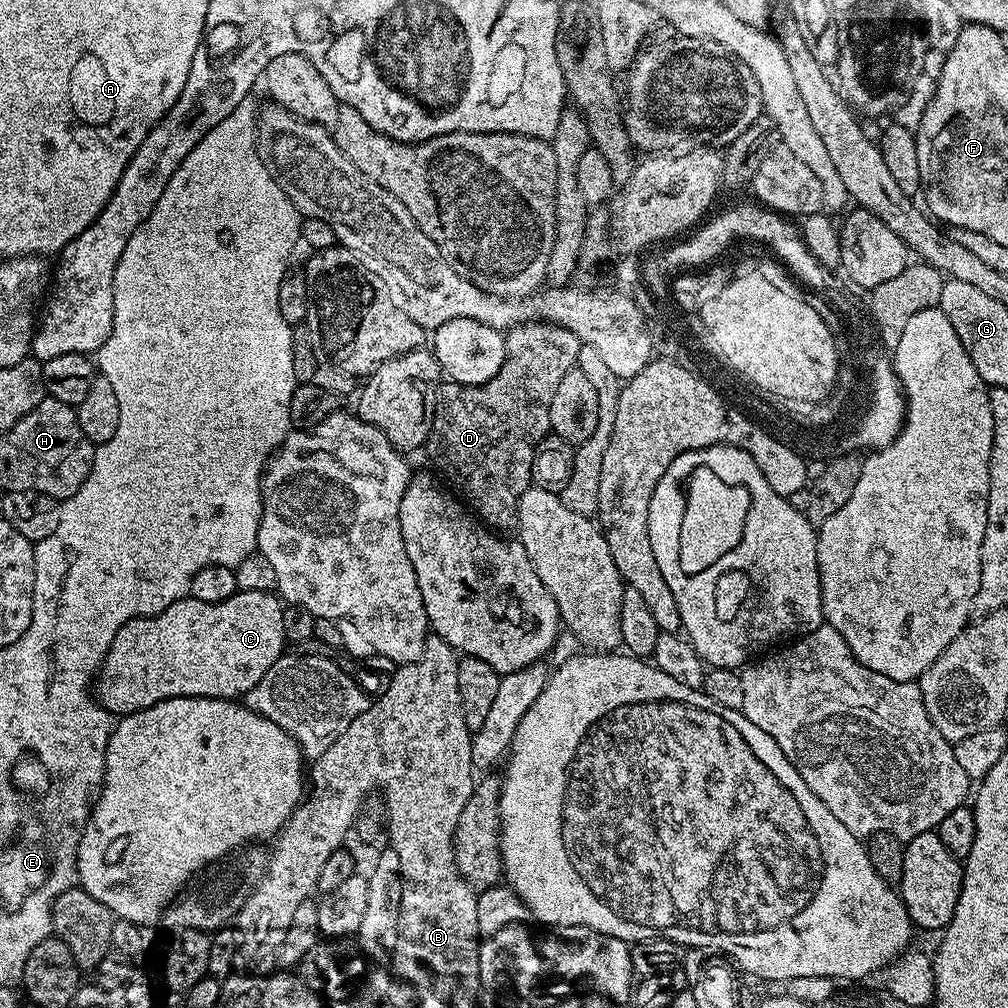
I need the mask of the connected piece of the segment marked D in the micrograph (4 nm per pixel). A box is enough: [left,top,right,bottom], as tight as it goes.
[426,318,580,530]

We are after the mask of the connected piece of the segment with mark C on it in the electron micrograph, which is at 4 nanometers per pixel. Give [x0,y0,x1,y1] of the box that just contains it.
[94,590,286,718]

